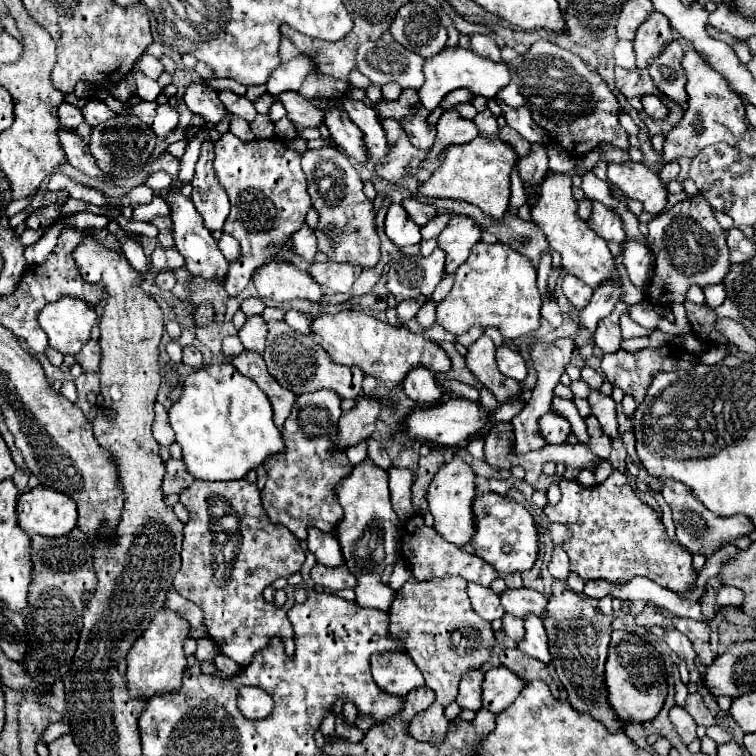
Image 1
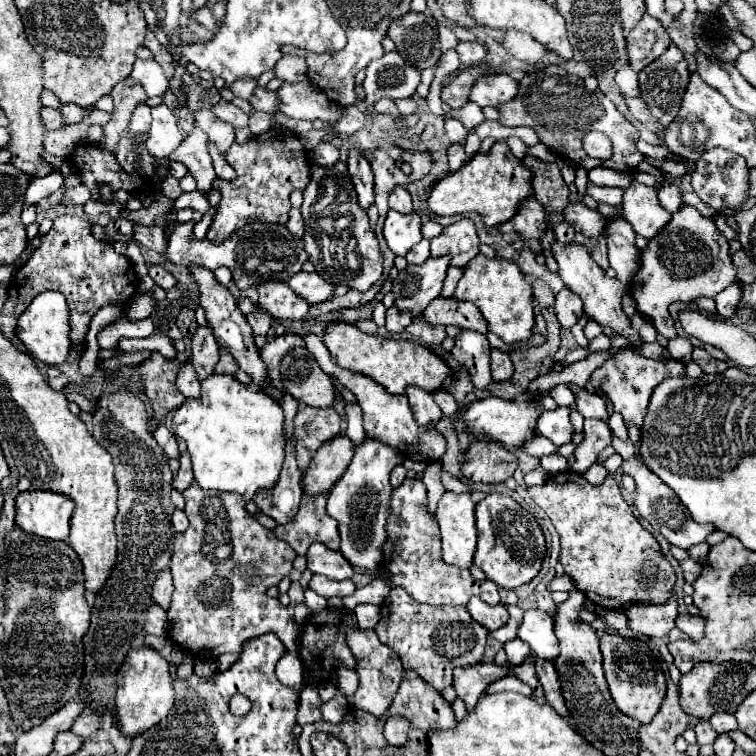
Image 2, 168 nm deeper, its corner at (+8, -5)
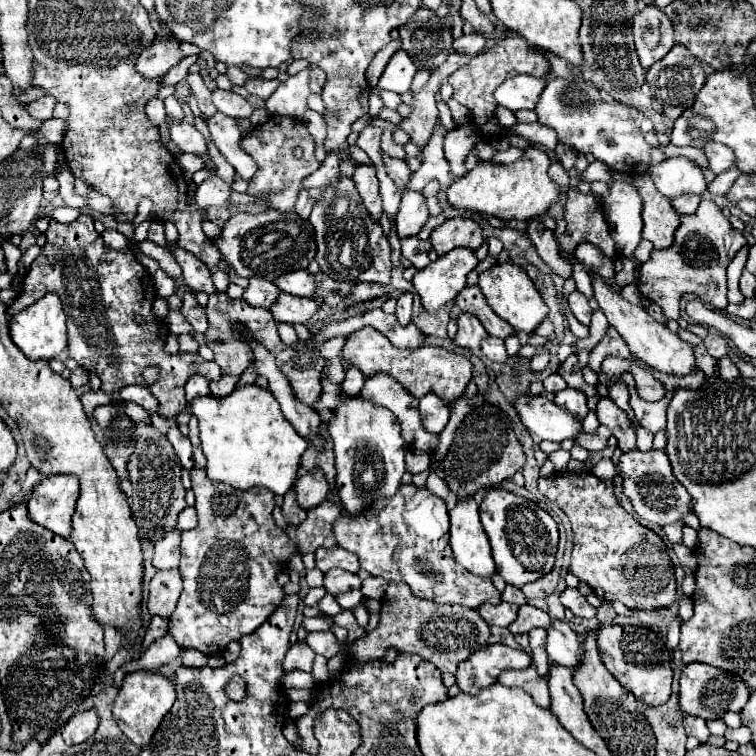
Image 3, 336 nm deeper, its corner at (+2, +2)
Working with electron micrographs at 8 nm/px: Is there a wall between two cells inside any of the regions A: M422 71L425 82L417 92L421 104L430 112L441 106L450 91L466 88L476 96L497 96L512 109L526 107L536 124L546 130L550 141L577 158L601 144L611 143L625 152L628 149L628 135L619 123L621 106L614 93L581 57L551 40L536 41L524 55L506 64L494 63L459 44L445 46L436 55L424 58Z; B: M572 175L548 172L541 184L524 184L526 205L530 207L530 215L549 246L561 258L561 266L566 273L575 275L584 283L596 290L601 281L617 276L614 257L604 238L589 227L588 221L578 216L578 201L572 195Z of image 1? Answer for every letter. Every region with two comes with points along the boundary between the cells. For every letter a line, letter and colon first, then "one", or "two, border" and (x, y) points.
A: two, border (506, 64), (509, 80), (497, 95)
B: one

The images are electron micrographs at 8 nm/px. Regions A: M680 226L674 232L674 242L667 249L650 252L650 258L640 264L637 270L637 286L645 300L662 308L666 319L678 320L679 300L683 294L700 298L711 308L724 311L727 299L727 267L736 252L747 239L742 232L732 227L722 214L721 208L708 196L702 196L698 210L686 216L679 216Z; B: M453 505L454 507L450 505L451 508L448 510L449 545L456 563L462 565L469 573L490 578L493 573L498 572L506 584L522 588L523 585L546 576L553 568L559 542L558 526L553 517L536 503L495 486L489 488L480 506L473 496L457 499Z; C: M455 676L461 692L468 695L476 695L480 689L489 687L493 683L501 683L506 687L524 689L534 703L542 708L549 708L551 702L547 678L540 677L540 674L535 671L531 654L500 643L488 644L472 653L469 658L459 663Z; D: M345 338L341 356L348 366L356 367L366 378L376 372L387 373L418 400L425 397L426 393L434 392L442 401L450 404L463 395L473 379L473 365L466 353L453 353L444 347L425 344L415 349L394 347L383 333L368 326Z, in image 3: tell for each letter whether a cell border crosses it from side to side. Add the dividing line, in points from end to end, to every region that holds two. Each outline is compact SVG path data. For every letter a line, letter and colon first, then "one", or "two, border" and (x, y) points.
A: one
B: two, border (479, 506), (478, 516), (490, 545), (496, 571)
C: two, border (532, 666), (528, 665), (520, 669), (505, 669), (497, 677), (497, 682)
D: one

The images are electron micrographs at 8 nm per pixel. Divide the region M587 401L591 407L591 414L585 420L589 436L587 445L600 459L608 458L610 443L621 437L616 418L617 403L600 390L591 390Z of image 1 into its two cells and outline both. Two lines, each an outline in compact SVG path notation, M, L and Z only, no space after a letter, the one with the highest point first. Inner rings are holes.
M591 390L587 399L591 407L591 414L596 417L601 431L607 435L610 440L621 437L619 424L617 422L617 403L612 397L603 395L600 390Z
M590 414L585 420L587 425L587 431L589 436L588 444L592 449L592 452L600 459L608 458L610 453L610 440L604 432L601 431L601 427L594 415Z

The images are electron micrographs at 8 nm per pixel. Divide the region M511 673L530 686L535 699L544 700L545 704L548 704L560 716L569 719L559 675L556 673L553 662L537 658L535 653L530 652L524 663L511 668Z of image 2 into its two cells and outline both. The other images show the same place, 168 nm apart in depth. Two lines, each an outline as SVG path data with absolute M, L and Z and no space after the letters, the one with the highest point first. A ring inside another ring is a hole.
M529 653L529 656L524 660L524 663L513 666L511 673L519 678L524 684L530 686L533 692L533 697L537 700L544 700L545 694L539 682L537 672L535 670L535 653Z
M536 657L535 670L545 694L545 704L548 704L555 712L568 720L569 711L563 698L559 675L556 673L553 662Z

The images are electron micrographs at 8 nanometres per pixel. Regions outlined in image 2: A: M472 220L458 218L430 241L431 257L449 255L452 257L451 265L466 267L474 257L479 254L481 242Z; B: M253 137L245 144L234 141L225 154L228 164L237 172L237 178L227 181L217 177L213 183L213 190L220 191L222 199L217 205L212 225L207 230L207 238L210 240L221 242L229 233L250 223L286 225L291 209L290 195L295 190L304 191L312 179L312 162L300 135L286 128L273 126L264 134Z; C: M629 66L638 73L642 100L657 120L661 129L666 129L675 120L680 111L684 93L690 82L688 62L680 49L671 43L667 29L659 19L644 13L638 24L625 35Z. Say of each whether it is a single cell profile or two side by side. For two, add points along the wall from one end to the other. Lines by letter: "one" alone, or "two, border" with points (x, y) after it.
A: one
B: one
C: two, border (671, 43), (655, 58), (638, 73)

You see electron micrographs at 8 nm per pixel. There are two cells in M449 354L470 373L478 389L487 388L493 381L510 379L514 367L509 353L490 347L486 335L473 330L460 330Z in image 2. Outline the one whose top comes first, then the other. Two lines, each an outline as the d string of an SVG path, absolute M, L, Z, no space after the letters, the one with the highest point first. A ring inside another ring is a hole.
M460 330L449 354L470 373L471 382L478 389L493 382L490 369L490 344L486 335L473 330Z
M491 347L489 362L493 381L503 382L512 377L514 367L508 354L509 353Z

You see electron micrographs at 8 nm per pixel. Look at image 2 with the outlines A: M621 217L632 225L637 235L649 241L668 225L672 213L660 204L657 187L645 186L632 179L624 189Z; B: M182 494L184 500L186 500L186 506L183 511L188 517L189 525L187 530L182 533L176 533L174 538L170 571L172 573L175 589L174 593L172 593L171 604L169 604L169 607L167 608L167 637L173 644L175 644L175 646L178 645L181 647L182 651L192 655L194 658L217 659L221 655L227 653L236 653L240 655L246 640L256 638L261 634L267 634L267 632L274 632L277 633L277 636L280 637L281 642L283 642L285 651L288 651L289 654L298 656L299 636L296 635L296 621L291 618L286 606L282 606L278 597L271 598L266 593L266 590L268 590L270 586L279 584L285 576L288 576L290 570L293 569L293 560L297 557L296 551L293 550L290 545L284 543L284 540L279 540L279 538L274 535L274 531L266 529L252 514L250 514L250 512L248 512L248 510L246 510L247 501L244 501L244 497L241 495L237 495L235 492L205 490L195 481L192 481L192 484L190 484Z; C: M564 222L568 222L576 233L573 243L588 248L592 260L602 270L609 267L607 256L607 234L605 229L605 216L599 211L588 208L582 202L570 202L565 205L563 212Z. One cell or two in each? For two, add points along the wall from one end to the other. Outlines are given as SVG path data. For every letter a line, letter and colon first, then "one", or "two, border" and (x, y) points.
A: one
B: one
C: two, border (576, 233), (580, 232), (589, 238), (595, 238), (603, 233)

